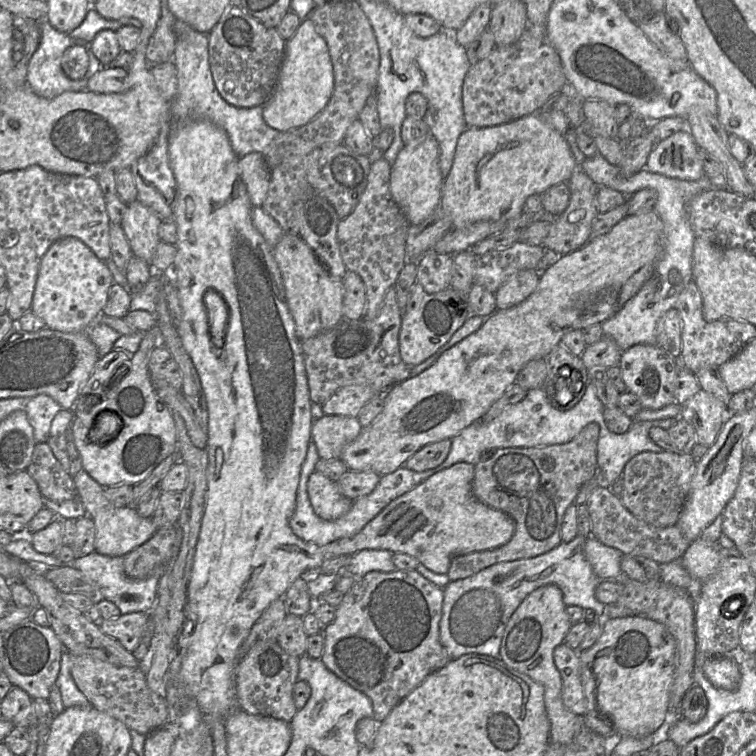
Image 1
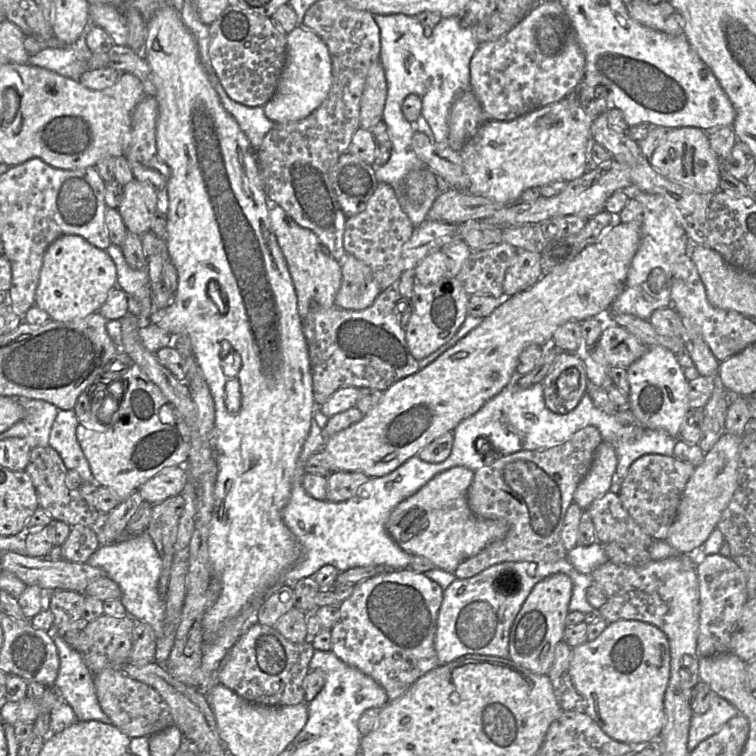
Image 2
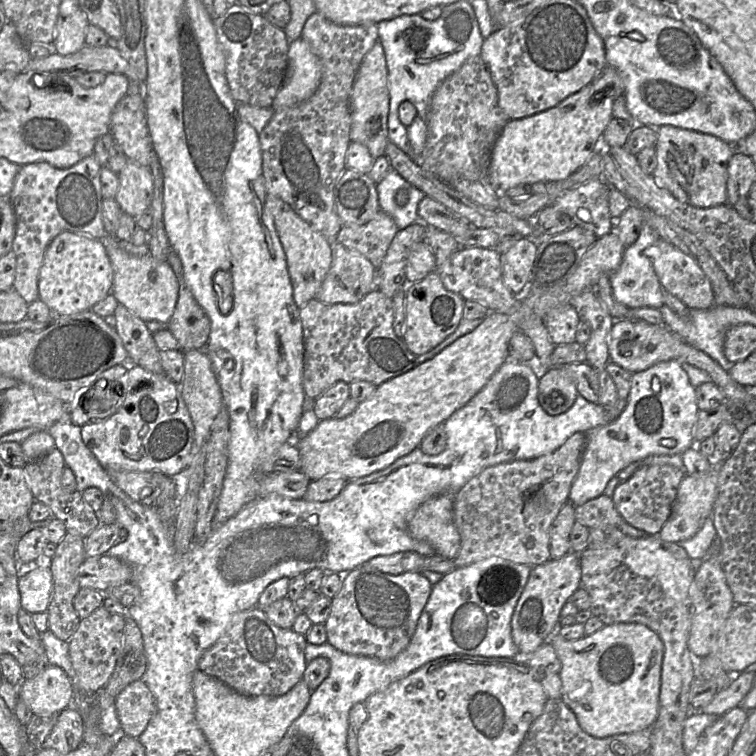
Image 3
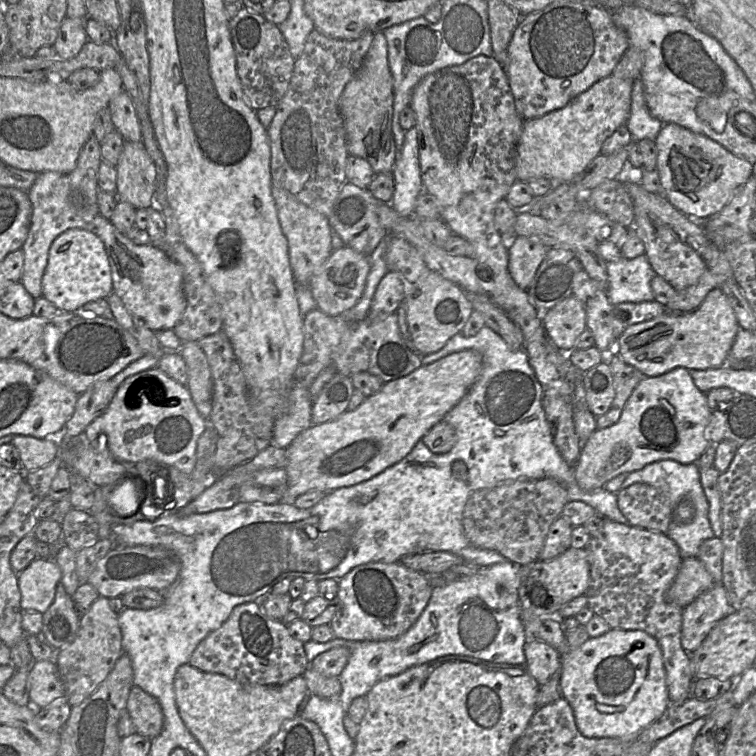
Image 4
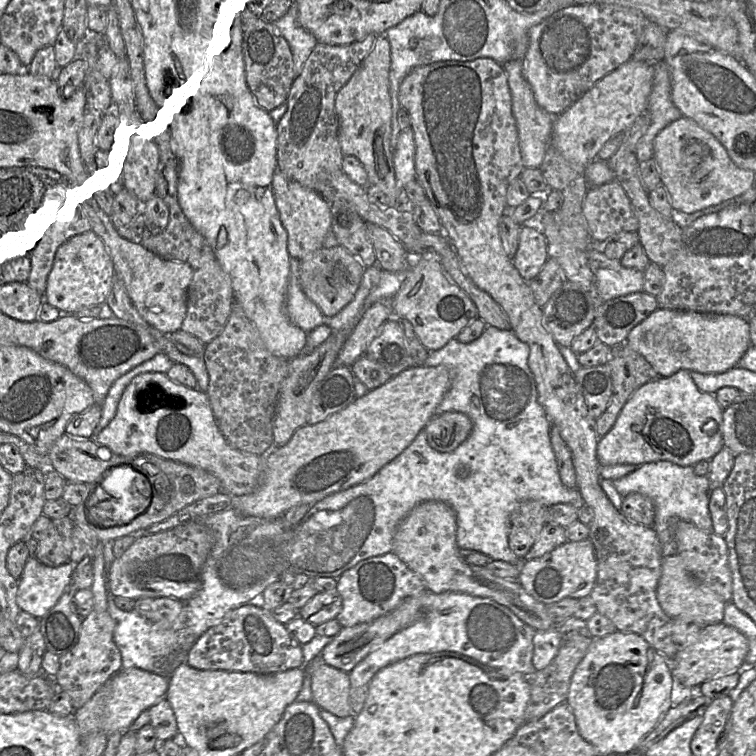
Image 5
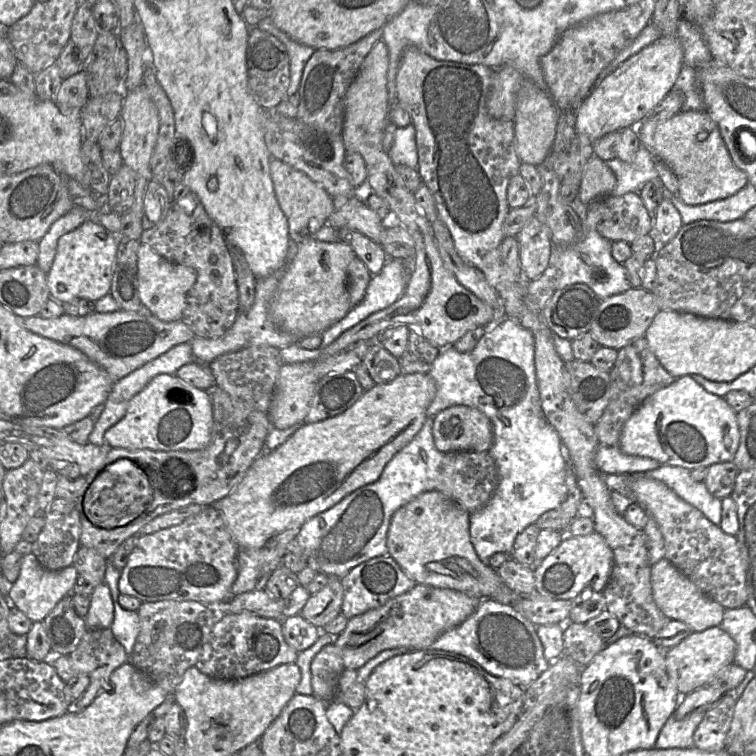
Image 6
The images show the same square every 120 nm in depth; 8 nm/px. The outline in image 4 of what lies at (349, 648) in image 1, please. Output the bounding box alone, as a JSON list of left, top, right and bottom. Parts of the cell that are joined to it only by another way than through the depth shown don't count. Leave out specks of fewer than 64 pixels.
[329,561,432,642]

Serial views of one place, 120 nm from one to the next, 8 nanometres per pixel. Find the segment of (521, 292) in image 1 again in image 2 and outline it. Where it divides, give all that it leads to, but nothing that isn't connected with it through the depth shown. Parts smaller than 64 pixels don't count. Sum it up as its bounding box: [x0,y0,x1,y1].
[505,250,542,298]

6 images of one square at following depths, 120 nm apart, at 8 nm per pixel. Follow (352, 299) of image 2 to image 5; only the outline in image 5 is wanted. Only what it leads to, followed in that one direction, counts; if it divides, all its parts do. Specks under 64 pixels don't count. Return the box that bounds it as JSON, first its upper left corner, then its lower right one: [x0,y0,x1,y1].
[300,245,364,316]

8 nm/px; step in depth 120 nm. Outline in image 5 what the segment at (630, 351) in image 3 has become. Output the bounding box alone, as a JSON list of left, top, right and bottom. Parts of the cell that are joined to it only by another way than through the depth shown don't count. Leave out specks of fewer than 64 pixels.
[625,308,752,377]

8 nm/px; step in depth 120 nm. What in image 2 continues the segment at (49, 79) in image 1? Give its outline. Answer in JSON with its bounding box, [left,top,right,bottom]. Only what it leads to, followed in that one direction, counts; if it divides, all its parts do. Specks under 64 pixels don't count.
[27,40,92,80]

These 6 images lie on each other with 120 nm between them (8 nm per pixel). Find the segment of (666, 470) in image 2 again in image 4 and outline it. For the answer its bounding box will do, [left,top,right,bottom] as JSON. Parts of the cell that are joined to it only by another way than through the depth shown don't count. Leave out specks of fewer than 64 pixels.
[617,483,674,534]

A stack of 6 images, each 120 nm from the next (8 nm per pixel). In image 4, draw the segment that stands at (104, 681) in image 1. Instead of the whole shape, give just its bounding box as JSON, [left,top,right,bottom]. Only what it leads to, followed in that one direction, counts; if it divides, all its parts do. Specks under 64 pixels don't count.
[126,686,164,739]

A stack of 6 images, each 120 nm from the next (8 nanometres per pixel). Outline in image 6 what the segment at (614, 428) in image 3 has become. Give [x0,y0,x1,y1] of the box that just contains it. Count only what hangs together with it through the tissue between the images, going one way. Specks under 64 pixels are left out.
[618,375,740,470]

